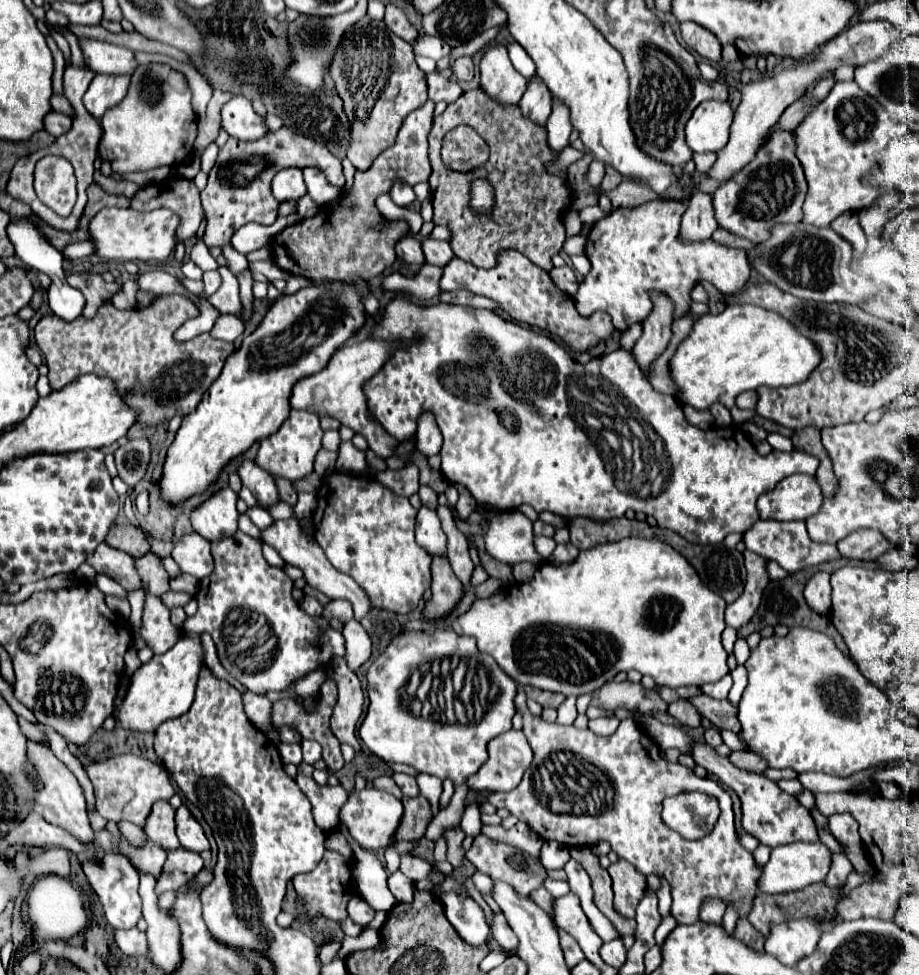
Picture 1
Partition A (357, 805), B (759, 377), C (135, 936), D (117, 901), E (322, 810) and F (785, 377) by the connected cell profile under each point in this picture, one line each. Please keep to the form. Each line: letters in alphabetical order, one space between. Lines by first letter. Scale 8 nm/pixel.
A
B F
C
D
E

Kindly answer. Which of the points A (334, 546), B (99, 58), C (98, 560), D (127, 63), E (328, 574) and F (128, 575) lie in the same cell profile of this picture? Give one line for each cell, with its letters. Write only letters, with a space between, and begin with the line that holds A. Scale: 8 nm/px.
A
B D
C F
E

